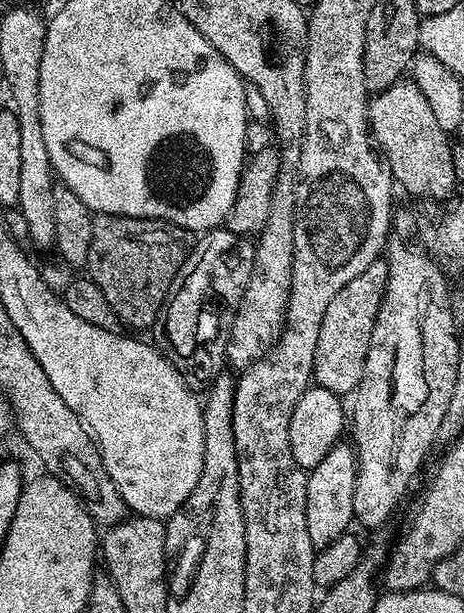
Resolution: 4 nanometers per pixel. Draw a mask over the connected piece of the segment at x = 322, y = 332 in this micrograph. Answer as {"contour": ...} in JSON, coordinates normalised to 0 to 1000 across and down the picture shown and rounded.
{"contour":[[[817,423],[800,429],[800,436],[782,442],[782,449],[765,449],[765,455],[756,455],[756,462],[748,462],[748,468],[739,468],[739,475],[731,475],[731,481],[722,481],[713,494],[705,494],[705,507],[688,533],[688,560],[675,581],[675,622],[690,633],[728,644],[752,644],[782,618],[800,540],[817,514],[836,454],[838,427]]]}

